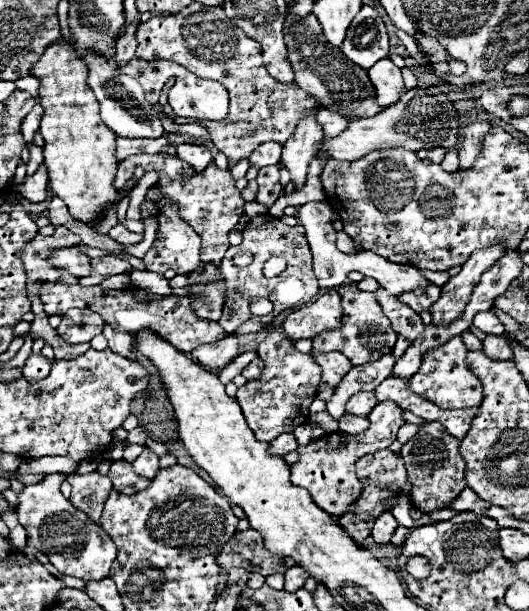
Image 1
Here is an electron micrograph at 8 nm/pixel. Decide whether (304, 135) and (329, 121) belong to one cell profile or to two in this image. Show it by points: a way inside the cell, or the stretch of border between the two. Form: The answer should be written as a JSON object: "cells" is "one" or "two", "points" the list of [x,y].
{"cells":"two","points":[[316,115],[317,124],[319,124],[319,126],[323,129],[324,139]]}

